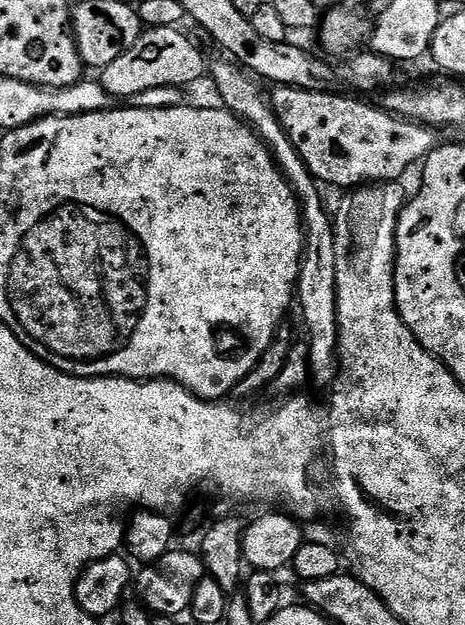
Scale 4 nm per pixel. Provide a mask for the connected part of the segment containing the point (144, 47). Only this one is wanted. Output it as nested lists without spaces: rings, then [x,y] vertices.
[[[152,28],[143,31],[142,36],[112,66],[101,69],[100,83],[102,88],[111,96],[126,96],[132,98],[144,90],[156,90],[157,88],[185,89],[185,84],[194,84],[208,72],[206,60],[202,52],[182,33],[178,28]]]

